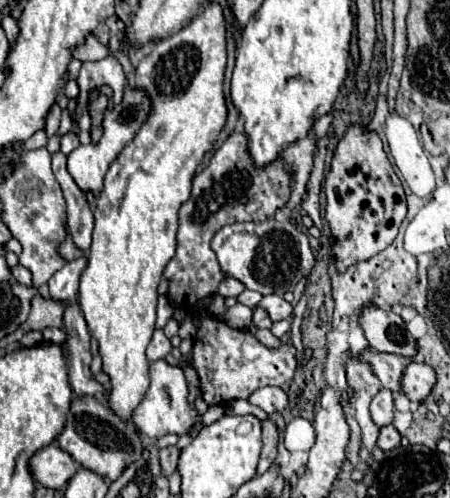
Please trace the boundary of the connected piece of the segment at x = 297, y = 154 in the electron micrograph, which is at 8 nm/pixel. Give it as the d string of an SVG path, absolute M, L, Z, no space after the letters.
M309 130L309 134L301 138L301 142L293 142L293 146L289 146L283 152L285 162L293 166L293 184L291 184L293 188L291 188L291 200L287 202L289 208L297 206L305 194L305 184L307 184L307 178L313 166L313 152L315 152L315 132L313 130Z

